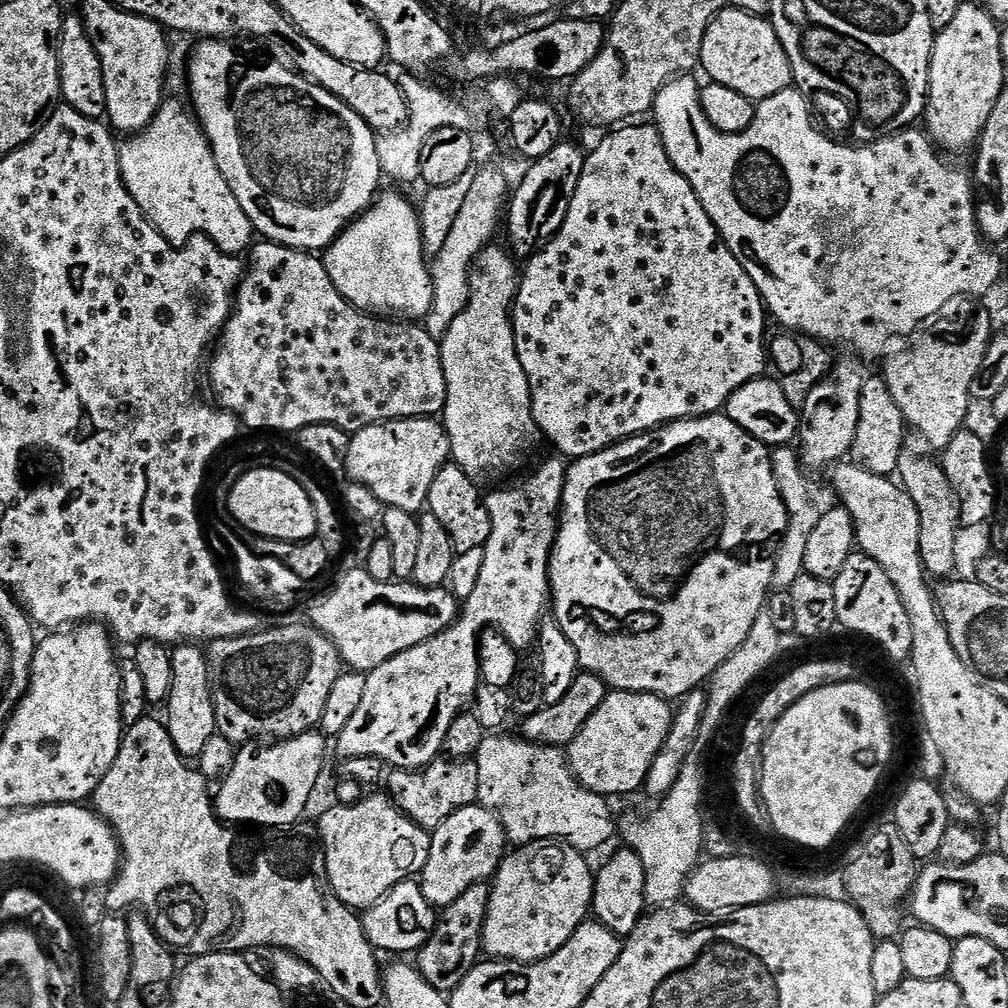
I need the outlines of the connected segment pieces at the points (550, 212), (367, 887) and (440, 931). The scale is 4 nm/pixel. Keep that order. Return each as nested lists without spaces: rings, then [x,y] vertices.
[[[561,142],[554,146],[554,150],[550,150],[550,154],[527,165],[528,173],[521,178],[517,188],[515,185],[506,208],[506,218],[508,214],[506,244],[513,257],[531,257],[541,245],[556,235],[562,222],[566,222],[574,190],[578,190],[578,178],[582,178],[585,155],[585,149],[580,149],[578,145]]]
[[[365,795],[356,804],[337,803],[329,812],[320,816],[318,831],[320,843],[324,845],[326,858],[326,874],[332,887],[332,893],[346,907],[353,910],[363,910],[374,906],[398,882],[419,877],[420,871],[426,866],[426,858],[430,858],[432,837],[430,832],[416,825],[410,817],[400,811],[391,796]]]
[[[487,883],[470,886],[457,900],[450,902],[450,906],[443,908],[439,913],[435,930],[430,934],[428,941],[421,946],[418,953],[420,973],[422,974],[422,978],[426,978],[426,982],[430,982],[430,986],[434,986],[438,991],[445,994],[452,993],[458,986],[458,982],[462,982],[462,978],[466,978],[469,970],[481,959],[484,923],[486,922],[488,899],[491,893],[492,889]]]

